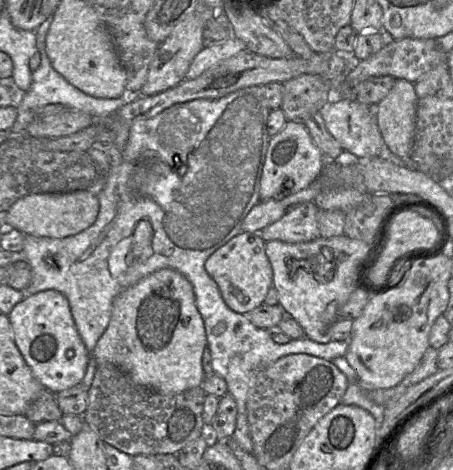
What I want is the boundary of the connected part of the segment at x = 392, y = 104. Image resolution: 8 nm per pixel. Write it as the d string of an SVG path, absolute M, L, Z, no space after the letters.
M396 79L389 94L376 105L378 128L385 145L406 166L412 166L410 153L418 99L414 83Z

